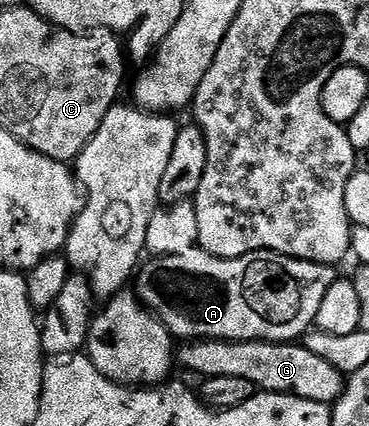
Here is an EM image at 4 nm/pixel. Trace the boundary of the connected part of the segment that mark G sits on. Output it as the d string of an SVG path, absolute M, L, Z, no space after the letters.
M203 339L189 341L180 348L179 363L189 371L205 379L211 377L244 377L257 387L258 392L270 391L291 397L303 397L307 401L319 401L330 405L345 391L346 376L335 365L315 357L300 342L264 343L255 341L233 342L232 339Z

